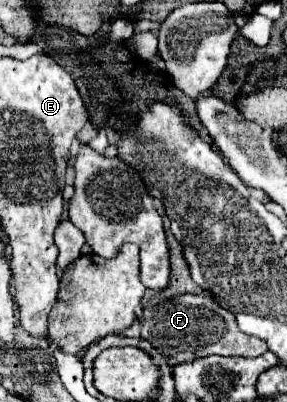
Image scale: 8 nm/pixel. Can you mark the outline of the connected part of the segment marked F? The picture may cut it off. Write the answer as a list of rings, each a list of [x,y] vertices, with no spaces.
[[[179,294],[159,306],[145,306],[139,324],[143,340],[161,350],[165,358],[175,358],[179,362],[191,362],[211,354],[257,358],[267,352],[267,344],[261,338],[243,334],[229,310],[215,304],[213,298],[201,294]]]

